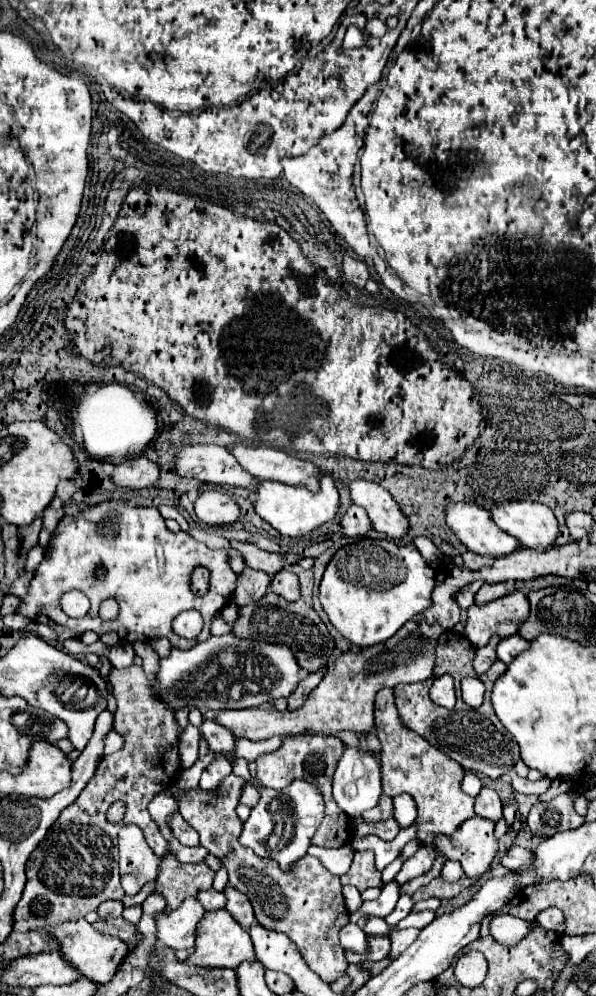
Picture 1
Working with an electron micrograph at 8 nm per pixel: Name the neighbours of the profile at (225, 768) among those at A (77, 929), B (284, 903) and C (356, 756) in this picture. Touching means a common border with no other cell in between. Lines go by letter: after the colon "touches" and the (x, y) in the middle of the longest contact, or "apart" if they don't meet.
A: apart
B: touches (219, 786)
C: apart

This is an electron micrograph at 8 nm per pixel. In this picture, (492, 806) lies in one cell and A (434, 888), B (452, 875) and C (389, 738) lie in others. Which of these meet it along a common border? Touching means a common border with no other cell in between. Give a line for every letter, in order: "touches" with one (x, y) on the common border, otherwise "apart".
A: apart
B: apart
C: touches (473, 807)

